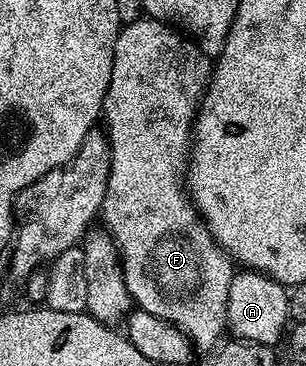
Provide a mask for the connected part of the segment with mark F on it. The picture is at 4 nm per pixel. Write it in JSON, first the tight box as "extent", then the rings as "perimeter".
{"extent":[101,18,233,349],"perimeter":[[[140,18],[131,24],[123,24],[117,34],[117,42],[113,46],[113,70],[109,78],[109,90],[103,99],[101,113],[101,120],[105,125],[107,134],[107,145],[111,148],[111,169],[108,172],[107,189],[101,209],[101,221],[103,220],[102,227],[111,236],[111,241],[114,242],[115,248],[119,252],[119,263],[123,270],[125,286],[129,290],[132,301],[142,311],[153,314],[157,318],[169,322],[177,330],[181,330],[191,339],[191,343],[196,349],[211,347],[211,349],[214,349],[220,343],[219,335],[224,335],[227,326],[227,299],[229,298],[229,286],[233,275],[231,257],[220,248],[218,242],[211,236],[210,230],[203,223],[203,217],[191,203],[190,195],[185,187],[193,121],[195,113],[199,110],[199,101],[202,100],[204,92],[207,91],[207,84],[211,81],[212,71],[212,57],[206,56],[199,49],[199,45],[194,39],[180,34],[172,25],[162,20],[150,18]]]}

